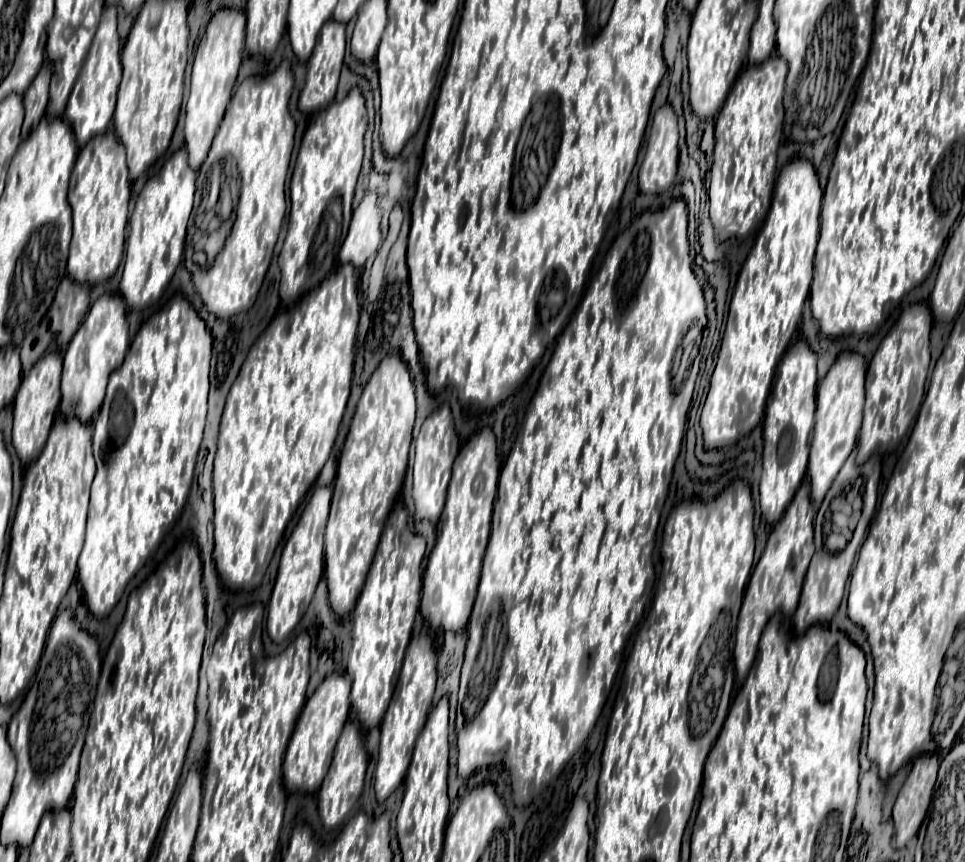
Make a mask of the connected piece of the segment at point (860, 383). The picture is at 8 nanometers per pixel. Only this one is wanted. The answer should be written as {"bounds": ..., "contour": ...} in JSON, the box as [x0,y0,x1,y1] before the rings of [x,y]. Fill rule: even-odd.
{"bounds":[809,353,865,505],"contour":[[[843,353],[829,369],[827,377],[817,389],[817,411],[815,411],[815,431],[811,441],[809,457],[809,477],[811,477],[811,499],[821,505],[825,493],[835,481],[839,469],[847,461],[849,453],[857,443],[857,433],[863,419],[865,403],[865,361],[857,353]],[[857,375],[857,383],[855,383]]]}

